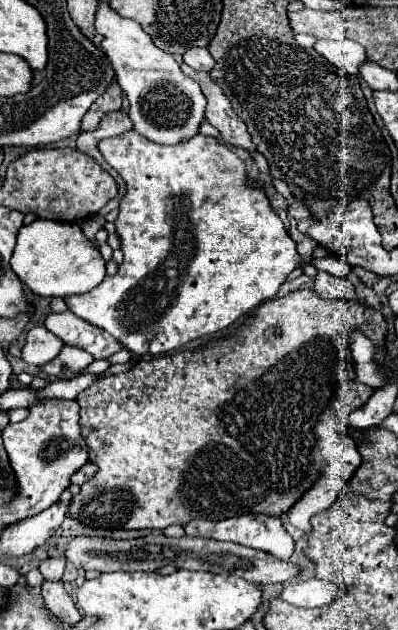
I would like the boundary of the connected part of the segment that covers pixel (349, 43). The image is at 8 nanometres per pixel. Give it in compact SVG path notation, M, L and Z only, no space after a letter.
M318 40L314 50L348 74L358 74L360 66L366 62L364 48L354 40Z

